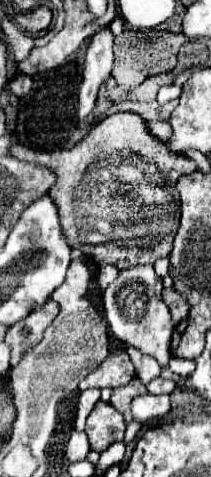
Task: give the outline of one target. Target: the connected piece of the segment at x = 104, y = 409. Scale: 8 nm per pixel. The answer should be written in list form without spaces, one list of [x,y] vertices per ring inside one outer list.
[[[99,401],[95,405],[95,409],[91,411],[91,415],[89,415],[87,429],[85,429],[85,433],[89,435],[91,449],[97,451],[97,453],[101,453],[111,443],[123,441],[125,427],[127,425],[125,425],[123,415],[117,409],[113,409],[109,403]]]

